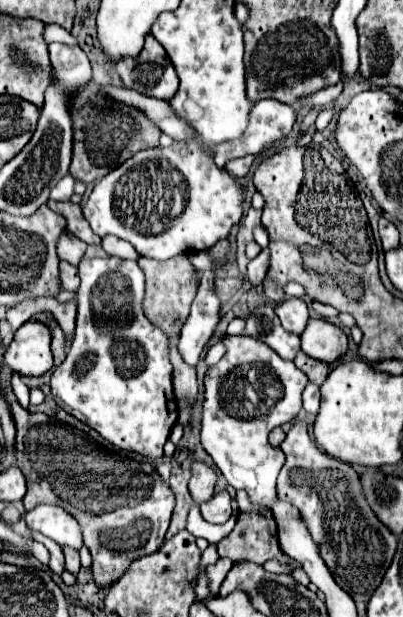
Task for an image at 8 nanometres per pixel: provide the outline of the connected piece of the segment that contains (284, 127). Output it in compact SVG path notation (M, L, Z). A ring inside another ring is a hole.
M261 99L251 109L249 129L245 135L231 143L221 143L213 147L215 163L223 169L227 161L245 157L249 153L263 153L275 141L287 137L295 125L297 113L291 105L277 99Z

